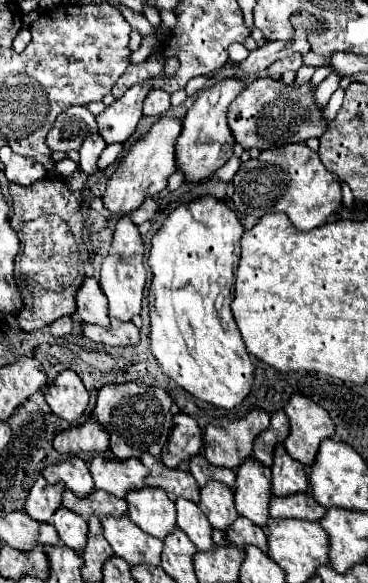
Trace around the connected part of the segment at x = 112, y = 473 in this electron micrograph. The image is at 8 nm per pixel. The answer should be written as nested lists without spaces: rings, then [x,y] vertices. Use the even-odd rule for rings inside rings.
[[[95,457],[89,463],[95,489],[103,489],[111,495],[125,497],[129,489],[139,489],[143,487],[143,479],[147,475],[147,467],[137,459],[105,459],[105,457]]]

